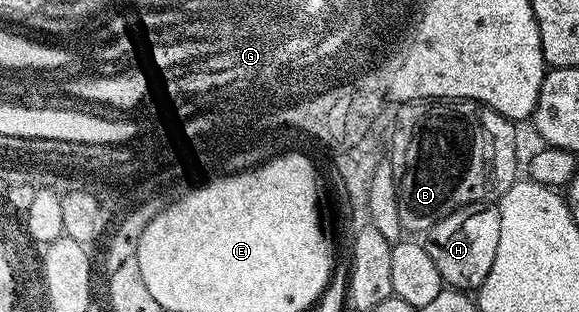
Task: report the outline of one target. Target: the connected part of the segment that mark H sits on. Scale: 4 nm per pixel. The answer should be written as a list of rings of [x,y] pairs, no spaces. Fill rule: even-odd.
[[[493,203],[464,205],[434,225],[427,234],[427,248],[446,286],[462,291],[476,291],[487,279],[495,250],[499,247],[499,211]]]

